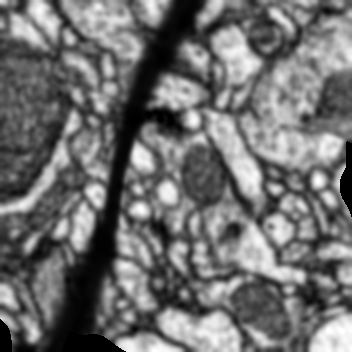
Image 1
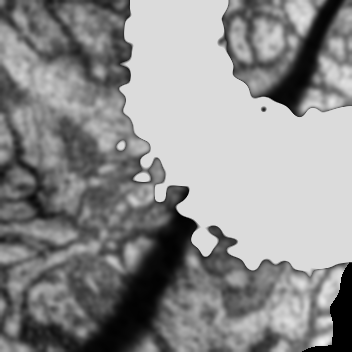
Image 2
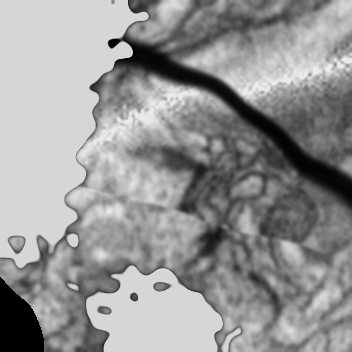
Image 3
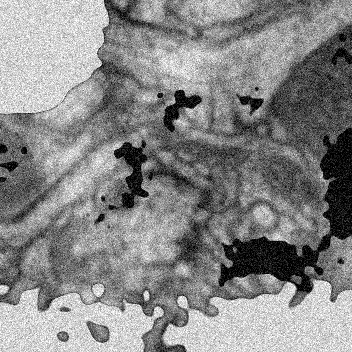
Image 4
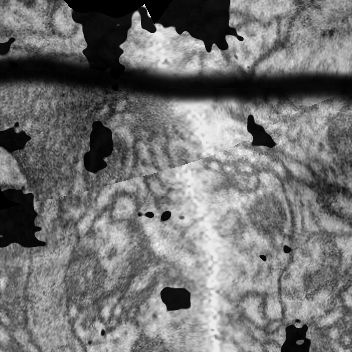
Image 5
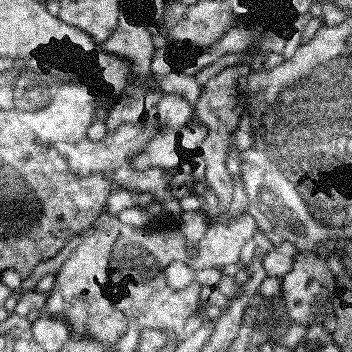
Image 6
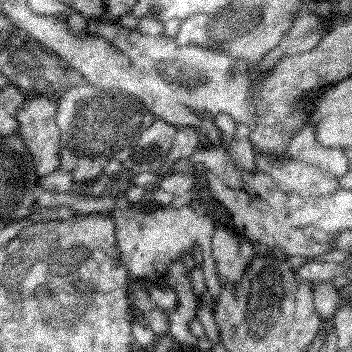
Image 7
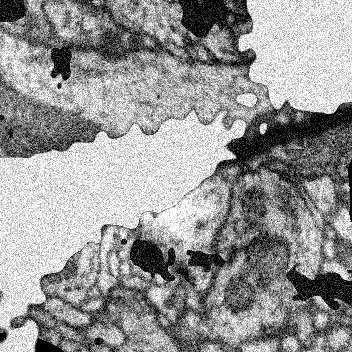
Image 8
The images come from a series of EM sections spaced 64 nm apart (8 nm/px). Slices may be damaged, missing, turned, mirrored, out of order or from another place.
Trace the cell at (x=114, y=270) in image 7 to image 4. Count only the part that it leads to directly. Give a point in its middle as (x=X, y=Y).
(x=74, y=257)

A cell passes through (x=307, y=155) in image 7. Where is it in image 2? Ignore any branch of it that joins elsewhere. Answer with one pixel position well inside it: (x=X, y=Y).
(x=21, y=184)

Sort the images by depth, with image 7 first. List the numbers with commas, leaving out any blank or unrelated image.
7, 2, 8, 3, 4, 5, 6, 1

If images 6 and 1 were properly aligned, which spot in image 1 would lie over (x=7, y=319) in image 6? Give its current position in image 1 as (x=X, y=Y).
(x=323, y=218)

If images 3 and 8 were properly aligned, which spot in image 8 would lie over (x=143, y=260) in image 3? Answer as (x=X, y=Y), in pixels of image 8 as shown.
(x=233, y=235)

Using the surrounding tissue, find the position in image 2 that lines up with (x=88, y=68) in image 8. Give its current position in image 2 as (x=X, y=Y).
(x=99, y=73)

